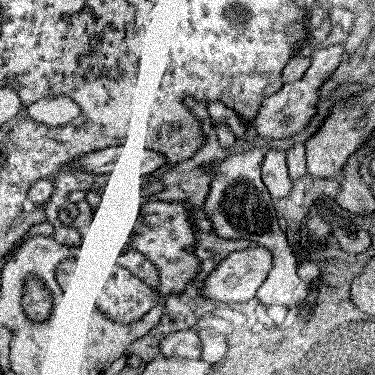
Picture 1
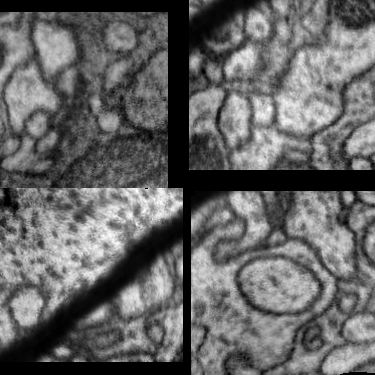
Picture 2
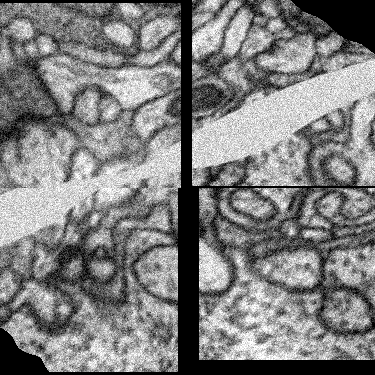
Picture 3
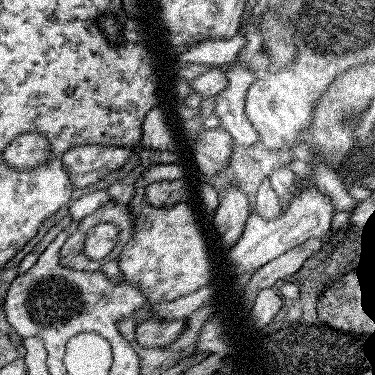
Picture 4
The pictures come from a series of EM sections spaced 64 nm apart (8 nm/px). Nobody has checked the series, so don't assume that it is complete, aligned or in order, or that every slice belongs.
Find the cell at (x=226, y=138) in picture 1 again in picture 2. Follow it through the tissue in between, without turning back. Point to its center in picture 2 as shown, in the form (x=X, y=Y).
(x=194, y=63)

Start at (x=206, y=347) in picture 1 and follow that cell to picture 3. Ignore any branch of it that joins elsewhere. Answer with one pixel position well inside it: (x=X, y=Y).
(x=259, y=39)

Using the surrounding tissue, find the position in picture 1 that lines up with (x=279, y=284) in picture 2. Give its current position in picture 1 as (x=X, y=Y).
(x=117, y=295)

